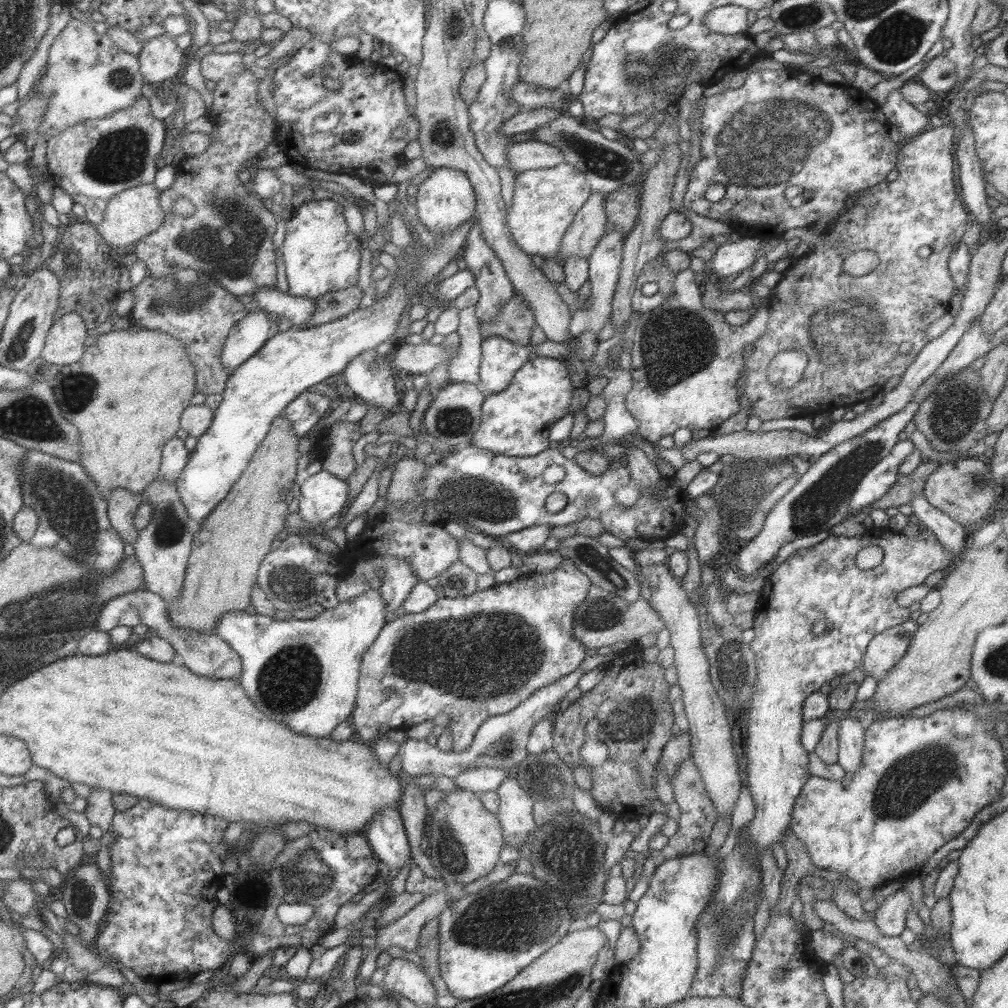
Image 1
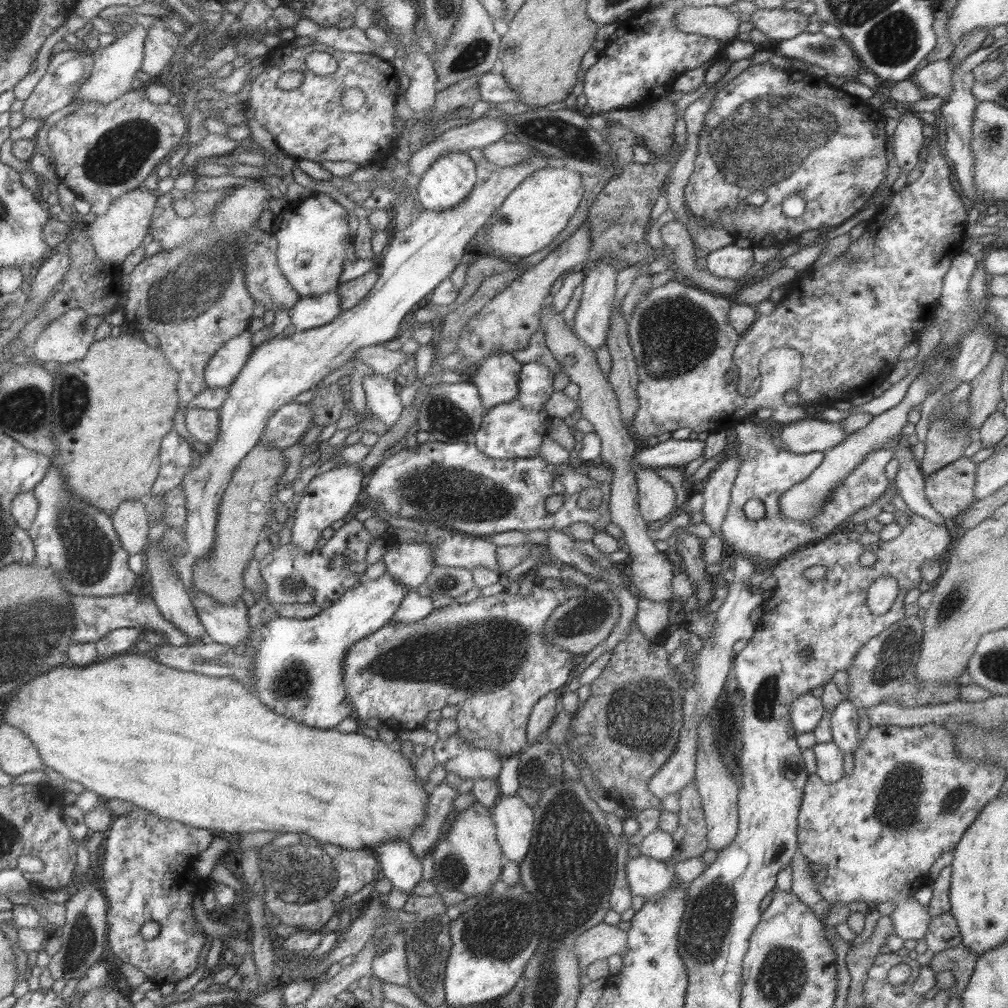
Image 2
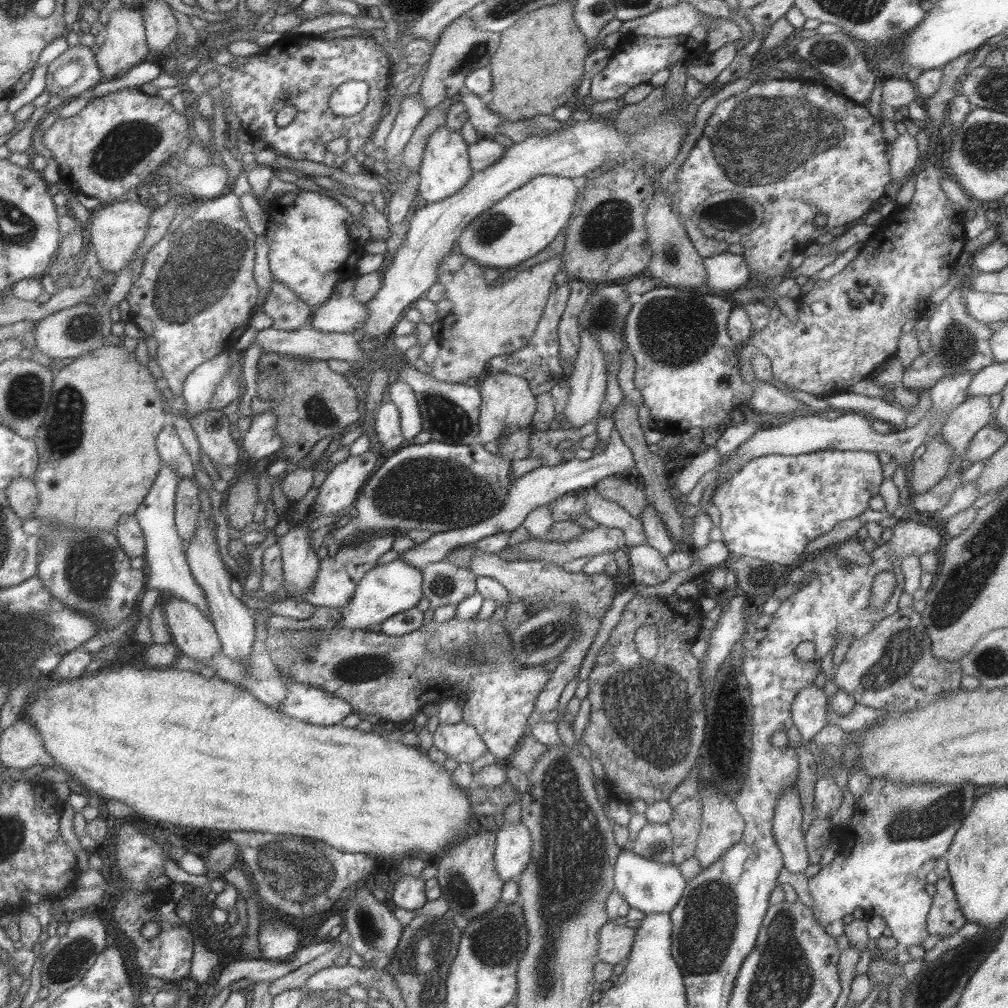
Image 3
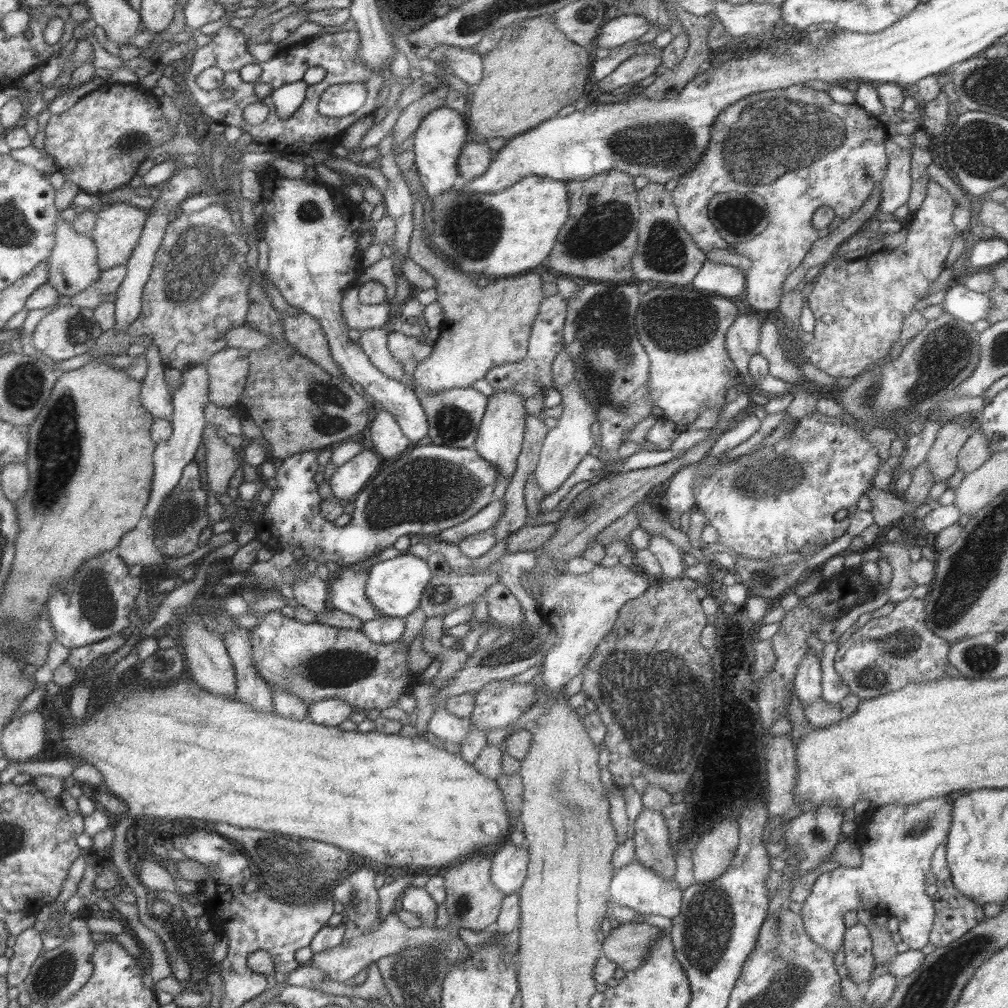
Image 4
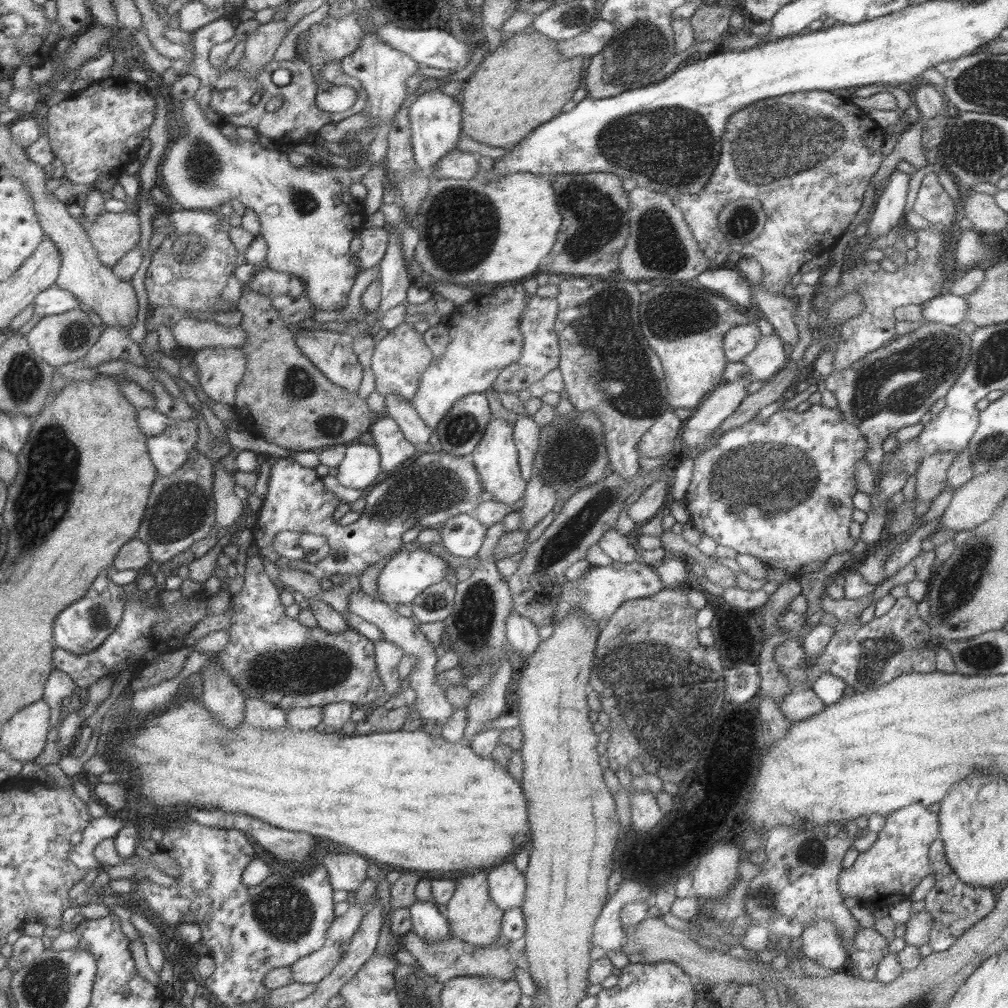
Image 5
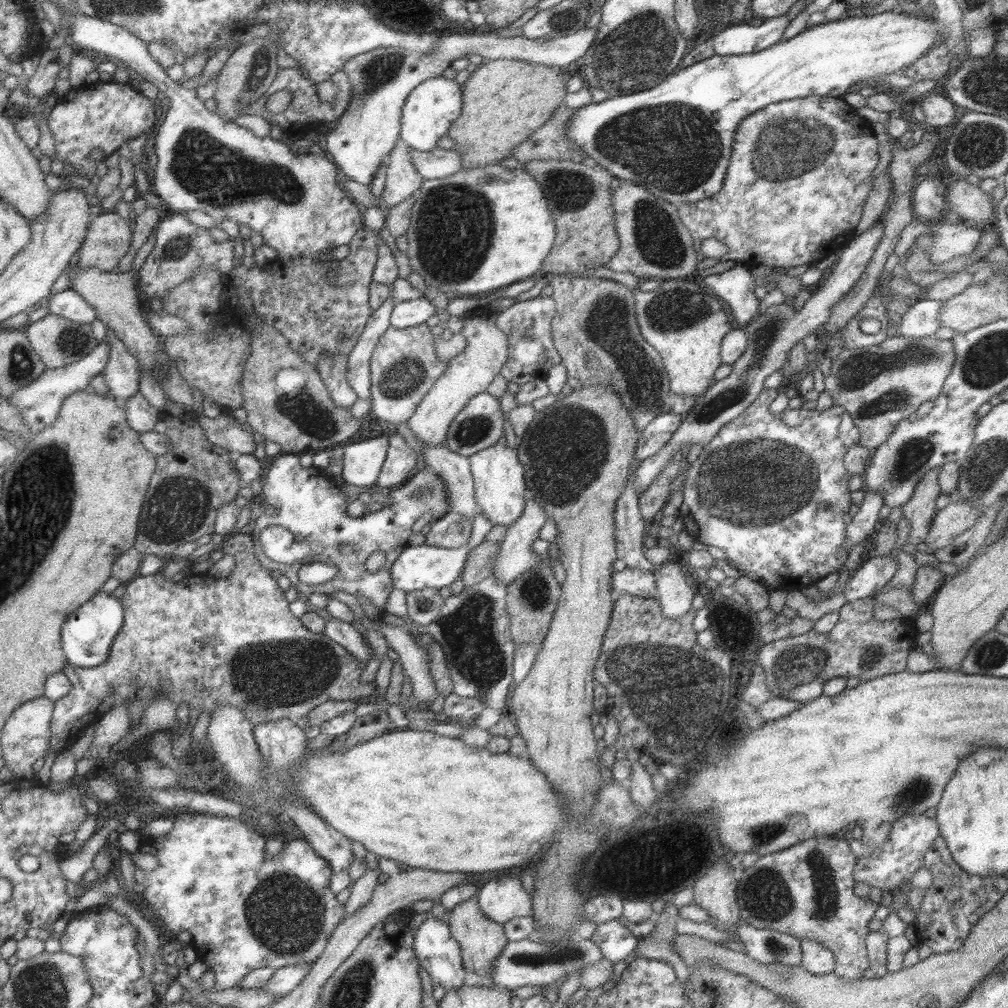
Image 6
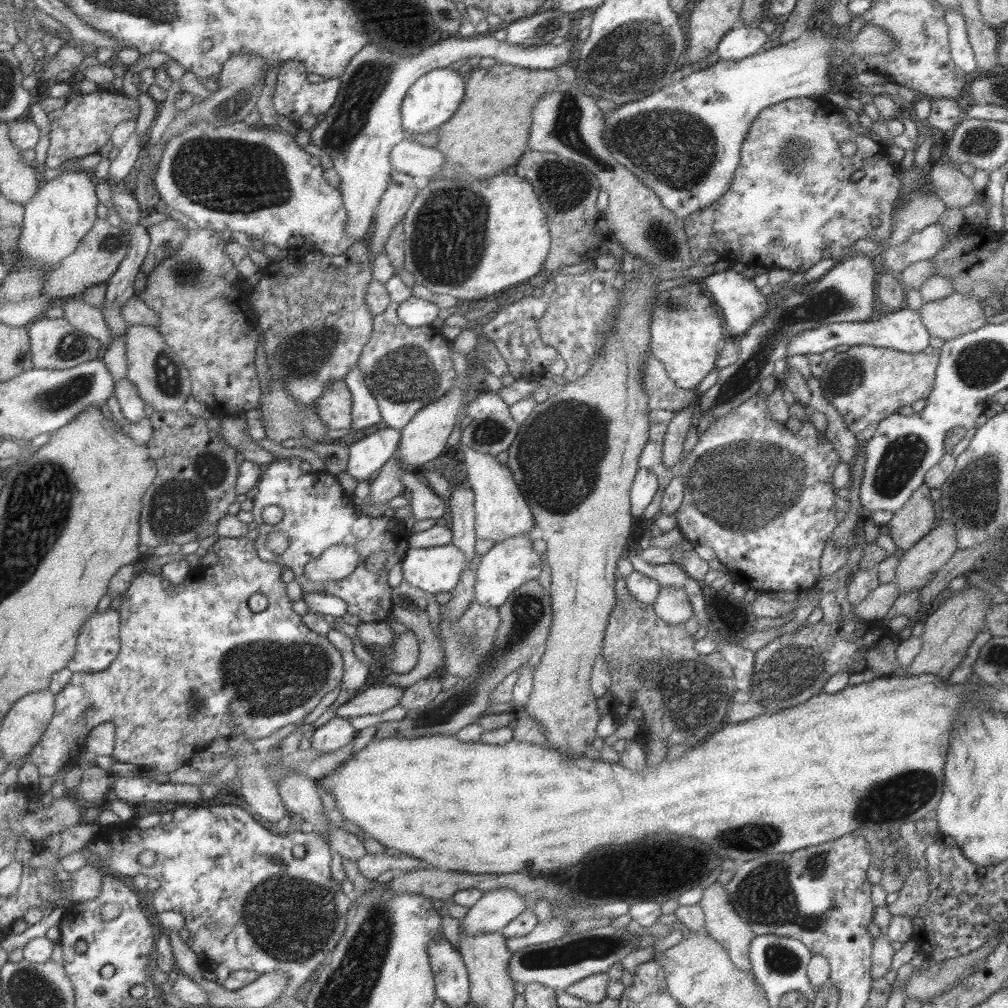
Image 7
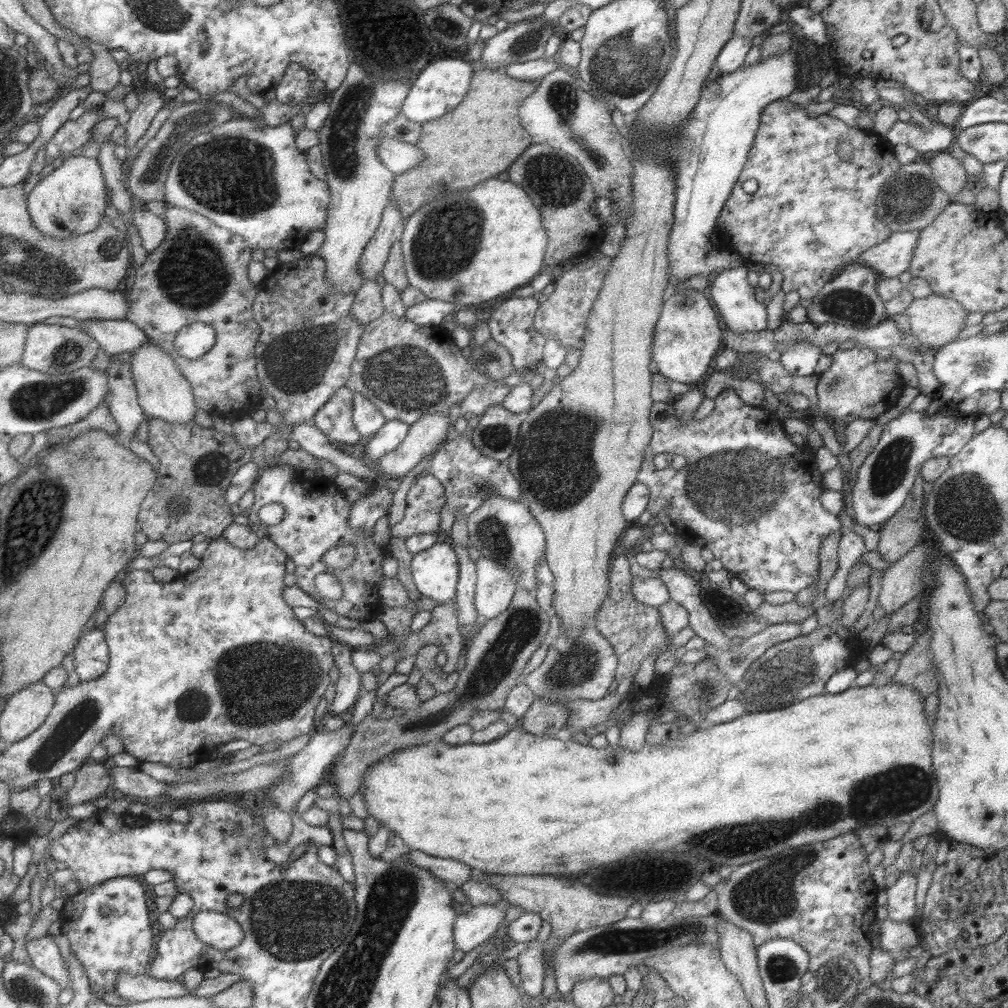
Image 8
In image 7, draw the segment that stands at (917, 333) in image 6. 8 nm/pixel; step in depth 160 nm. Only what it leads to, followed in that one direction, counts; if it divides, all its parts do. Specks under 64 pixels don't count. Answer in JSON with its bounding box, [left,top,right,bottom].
[787,308,930,357]

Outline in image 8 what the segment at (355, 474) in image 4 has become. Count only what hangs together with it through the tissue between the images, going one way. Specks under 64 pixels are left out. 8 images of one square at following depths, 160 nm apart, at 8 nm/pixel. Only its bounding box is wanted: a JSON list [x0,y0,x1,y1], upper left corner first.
[365,421,409,462]

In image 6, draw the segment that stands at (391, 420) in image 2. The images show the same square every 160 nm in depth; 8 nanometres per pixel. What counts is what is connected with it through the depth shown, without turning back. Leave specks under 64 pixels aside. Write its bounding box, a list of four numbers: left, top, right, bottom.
[375,433,417,490]

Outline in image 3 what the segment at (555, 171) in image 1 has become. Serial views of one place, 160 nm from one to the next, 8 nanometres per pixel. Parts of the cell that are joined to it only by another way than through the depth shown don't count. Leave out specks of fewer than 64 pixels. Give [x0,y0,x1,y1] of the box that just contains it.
[455,174,578,268]

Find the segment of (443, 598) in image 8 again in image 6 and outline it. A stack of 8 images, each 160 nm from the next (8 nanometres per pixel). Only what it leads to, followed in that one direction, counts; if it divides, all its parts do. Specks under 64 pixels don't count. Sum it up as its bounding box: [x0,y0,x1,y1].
[390,508,493,593]

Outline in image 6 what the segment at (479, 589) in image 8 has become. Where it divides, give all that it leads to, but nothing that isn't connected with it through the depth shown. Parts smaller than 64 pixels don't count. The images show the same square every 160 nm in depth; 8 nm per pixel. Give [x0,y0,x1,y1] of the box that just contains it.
[492,497,545,586]

